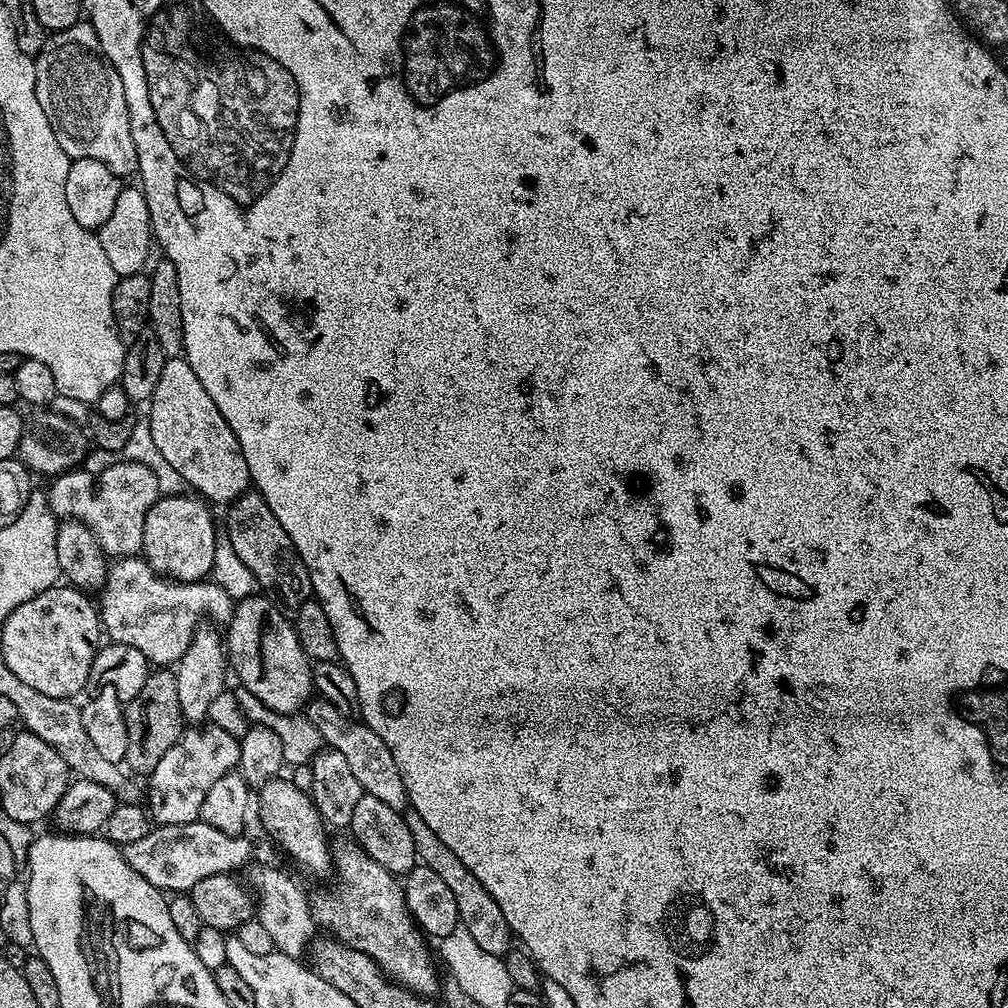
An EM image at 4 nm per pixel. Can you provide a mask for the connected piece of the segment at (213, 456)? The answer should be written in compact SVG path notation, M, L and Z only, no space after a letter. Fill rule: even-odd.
M165 359L162 378L158 378L158 386L154 386L154 394L147 408L146 419L149 422L151 437L154 438L156 454L170 464L175 475L180 475L193 488L189 488L193 493L199 494L213 505L227 506L249 491L252 475L246 466L246 458L242 458L238 438L234 430L230 430L226 418L222 418L218 406L214 406L214 398L206 394L206 386L198 382L198 374L194 374L187 360Z

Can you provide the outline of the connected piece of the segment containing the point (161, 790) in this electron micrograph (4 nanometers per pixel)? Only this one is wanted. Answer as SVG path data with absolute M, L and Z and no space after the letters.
M192 726L180 733L178 742L166 750L166 755L147 777L146 807L157 825L194 823L200 820L202 801L210 786L239 765L240 740L211 726Z

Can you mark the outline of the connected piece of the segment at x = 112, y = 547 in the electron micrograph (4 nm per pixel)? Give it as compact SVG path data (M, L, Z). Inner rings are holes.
M114 462L101 472L73 470L61 472L47 489L49 506L57 518L77 520L98 538L112 558L140 556L144 551L144 527L150 506L162 495L161 477L138 462Z

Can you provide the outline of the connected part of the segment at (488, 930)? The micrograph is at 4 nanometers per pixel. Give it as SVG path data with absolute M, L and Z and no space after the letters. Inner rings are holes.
M405 811L403 818L410 826L410 834L414 834L417 861L423 867L434 870L434 874L438 874L438 878L446 882L450 894L454 894L454 902L458 902L458 914L462 927L470 930L474 942L478 942L478 946L482 946L486 954L494 954L501 958L507 956L514 948L510 922L506 922L502 909L498 907L498 902L494 902L494 898L490 898L486 886L482 886L482 882L478 882L478 878L474 878L474 874L470 874L466 866L462 866L462 858L458 858L454 850L450 850L450 846L446 846L446 842L442 842L442 838L438 838L438 834L434 834L434 830L426 826L426 822L422 822L417 812Z

